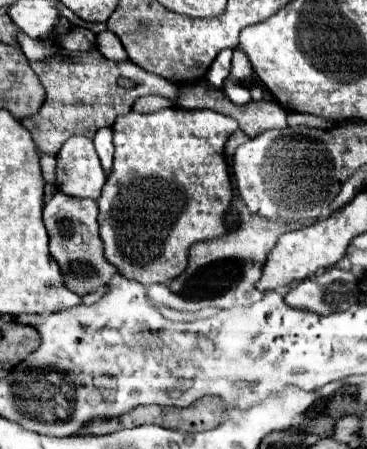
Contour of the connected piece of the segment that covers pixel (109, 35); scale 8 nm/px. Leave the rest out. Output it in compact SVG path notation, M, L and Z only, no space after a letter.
M109 30L97 34L97 48L105 58L115 60L115 62L123 62L127 58L127 52L125 52L121 40Z

